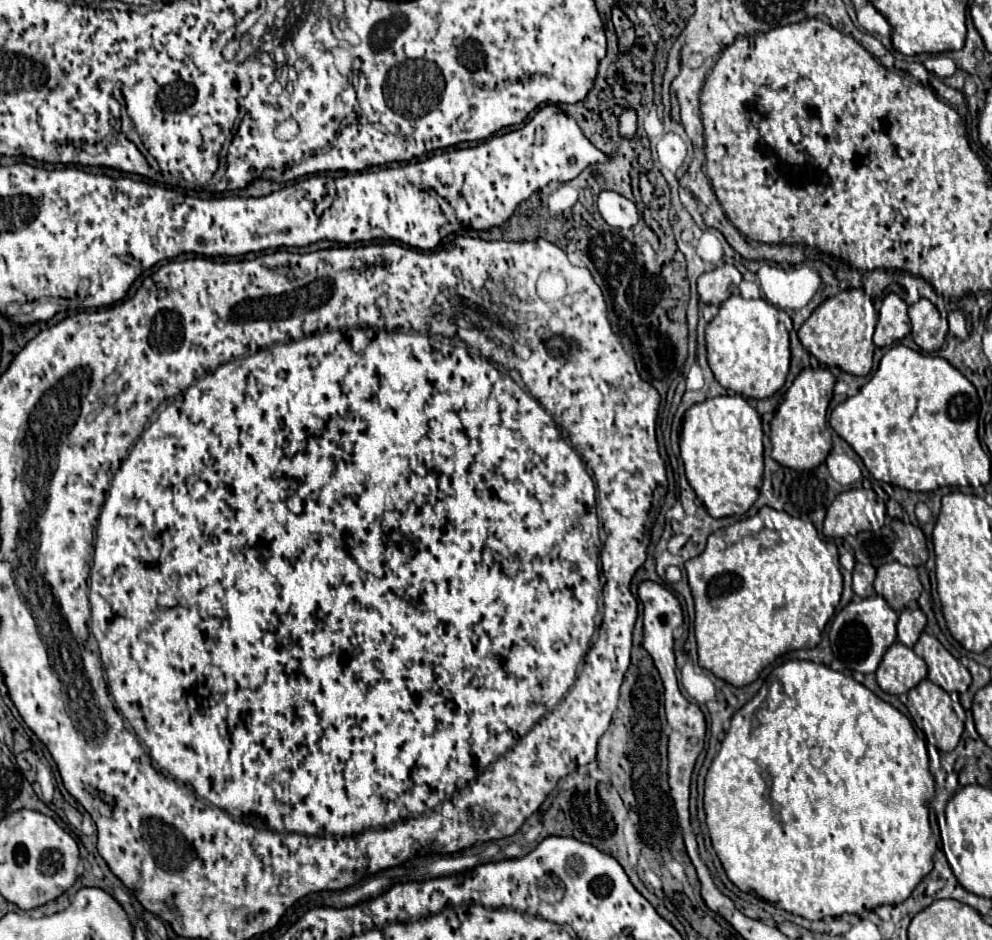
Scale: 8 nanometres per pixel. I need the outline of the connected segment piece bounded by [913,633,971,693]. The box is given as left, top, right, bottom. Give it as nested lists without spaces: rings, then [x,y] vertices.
[[[923,633],[913,651],[927,663],[929,679],[947,693],[965,693],[971,685],[971,673],[939,643],[937,637]]]

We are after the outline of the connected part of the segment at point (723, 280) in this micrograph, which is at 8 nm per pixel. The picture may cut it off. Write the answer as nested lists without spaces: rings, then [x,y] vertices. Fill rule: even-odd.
[[[723,263],[711,271],[705,271],[697,279],[697,289],[701,301],[709,305],[721,305],[741,283],[741,273],[735,269],[735,265]]]

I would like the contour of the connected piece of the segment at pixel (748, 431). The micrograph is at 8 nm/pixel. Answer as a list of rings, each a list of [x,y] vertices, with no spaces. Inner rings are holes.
[[[741,395],[713,397],[689,407],[679,447],[685,477],[711,517],[743,515],[757,501],[763,477],[763,429],[759,413]]]

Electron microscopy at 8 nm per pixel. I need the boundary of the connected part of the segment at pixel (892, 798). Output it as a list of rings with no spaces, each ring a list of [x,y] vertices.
[[[797,659],[785,661],[785,663],[781,663],[779,667],[775,667],[775,669],[769,673],[769,677],[765,679],[763,687],[757,691],[757,695],[755,695],[749,703],[745,703],[745,705],[731,717],[731,727],[729,727],[729,731],[725,733],[725,739],[723,739],[723,743],[721,743],[721,749],[719,749],[717,757],[713,759],[713,763],[711,763],[711,767],[709,767],[709,773],[707,773],[707,777],[705,777],[705,797],[703,797],[703,803],[705,803],[705,815],[707,815],[707,827],[709,827],[709,835],[711,835],[711,845],[713,845],[715,853],[717,853],[717,857],[719,857],[719,861],[721,861],[721,865],[723,865],[727,877],[729,877],[729,881],[731,881],[737,889],[741,889],[741,891],[753,891],[753,893],[757,893],[763,901],[767,901],[767,903],[779,903],[779,909],[785,909],[785,911],[789,911],[789,913],[799,915],[799,917],[805,917],[805,919],[809,919],[809,921],[817,921],[817,919],[823,919],[823,917],[839,917],[839,915],[843,915],[843,913],[863,915],[865,911],[873,911],[873,909],[879,907],[879,905],[899,905],[899,903],[903,903],[903,901],[911,895],[911,891],[917,887],[917,883],[933,869],[933,855],[935,855],[935,849],[937,849],[935,837],[933,837],[931,827],[929,827],[929,801],[931,801],[933,795],[935,795],[935,781],[933,781],[933,775],[931,775],[929,769],[928,744],[931,743],[927,741],[925,733],[923,733],[919,727],[917,727],[917,733],[915,733],[911,721],[909,721],[901,711],[897,711],[893,705],[881,701],[875,693],[871,693],[865,685],[857,683],[851,675],[841,671],[833,671],[831,667],[821,665],[821,663],[797,661]]]

